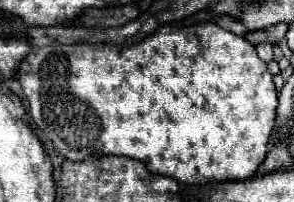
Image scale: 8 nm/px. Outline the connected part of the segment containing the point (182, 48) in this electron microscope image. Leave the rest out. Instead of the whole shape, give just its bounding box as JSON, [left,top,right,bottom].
[16,22,278,186]

